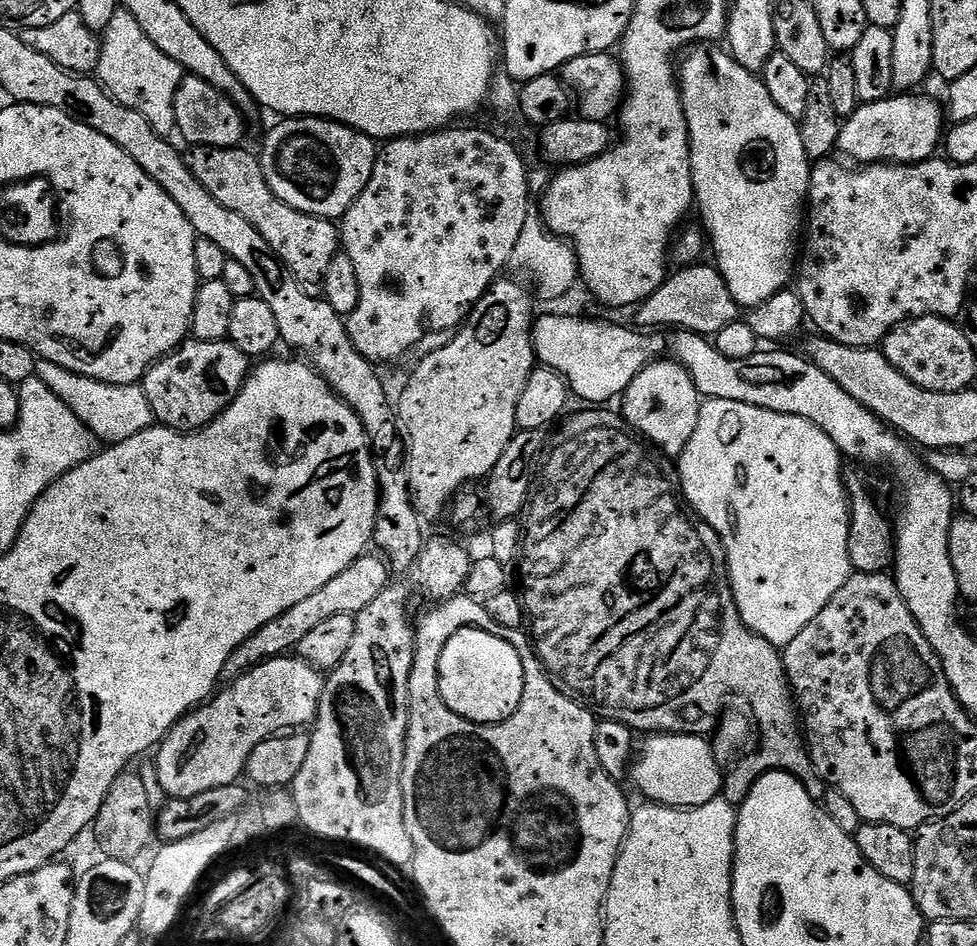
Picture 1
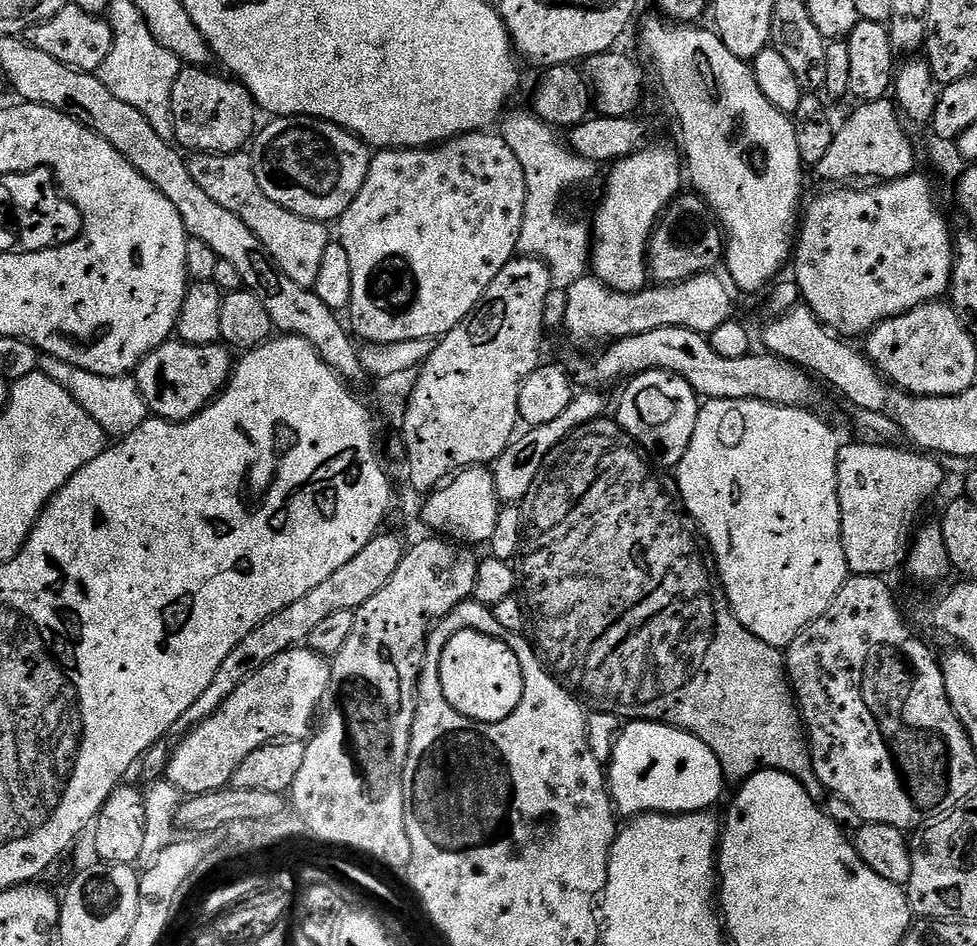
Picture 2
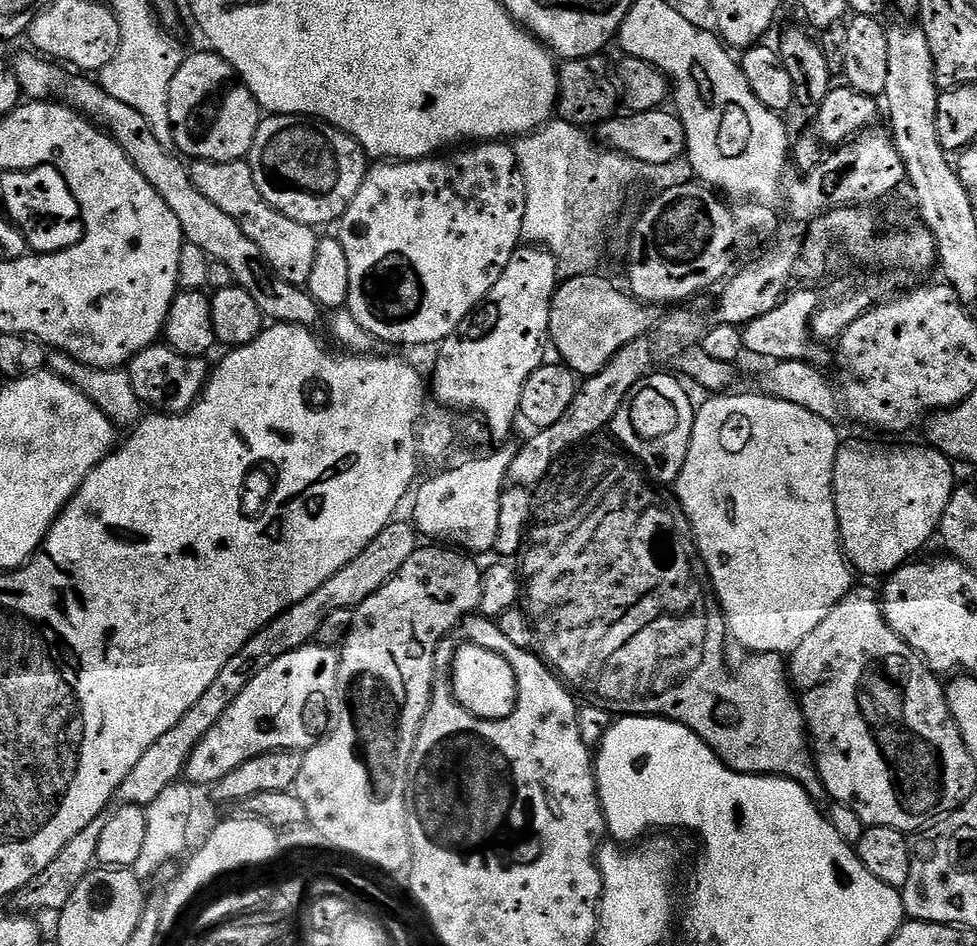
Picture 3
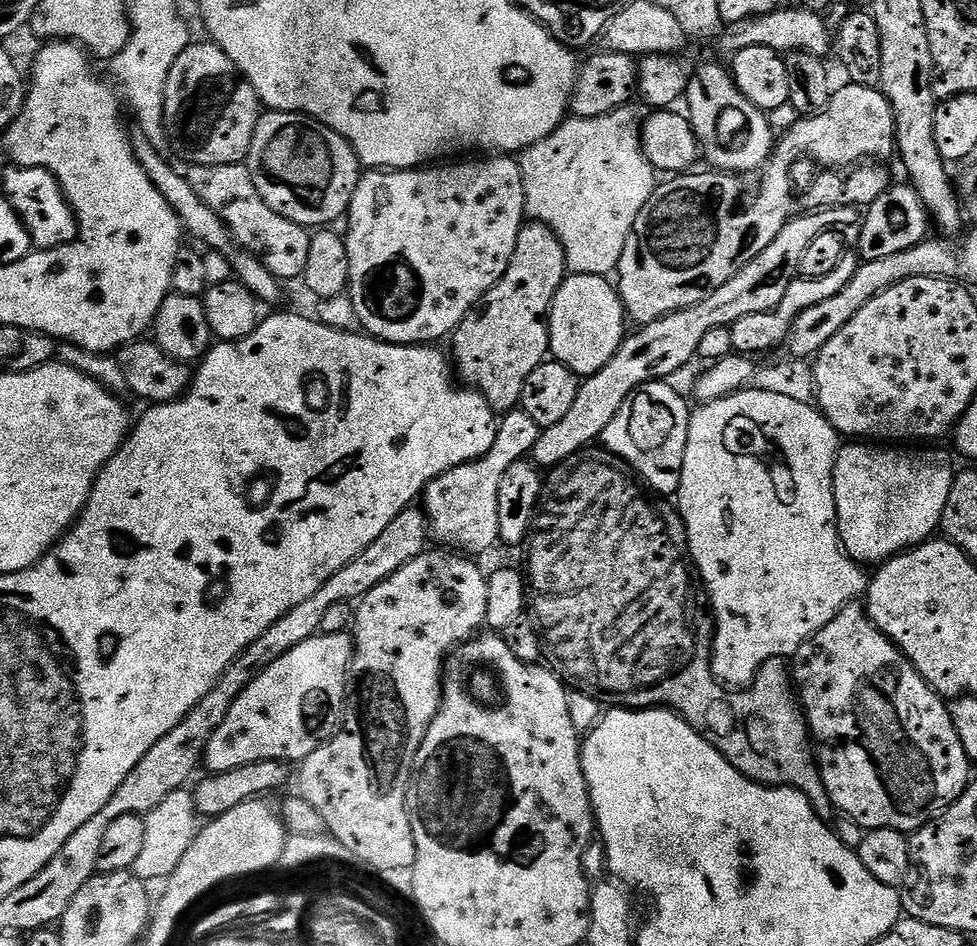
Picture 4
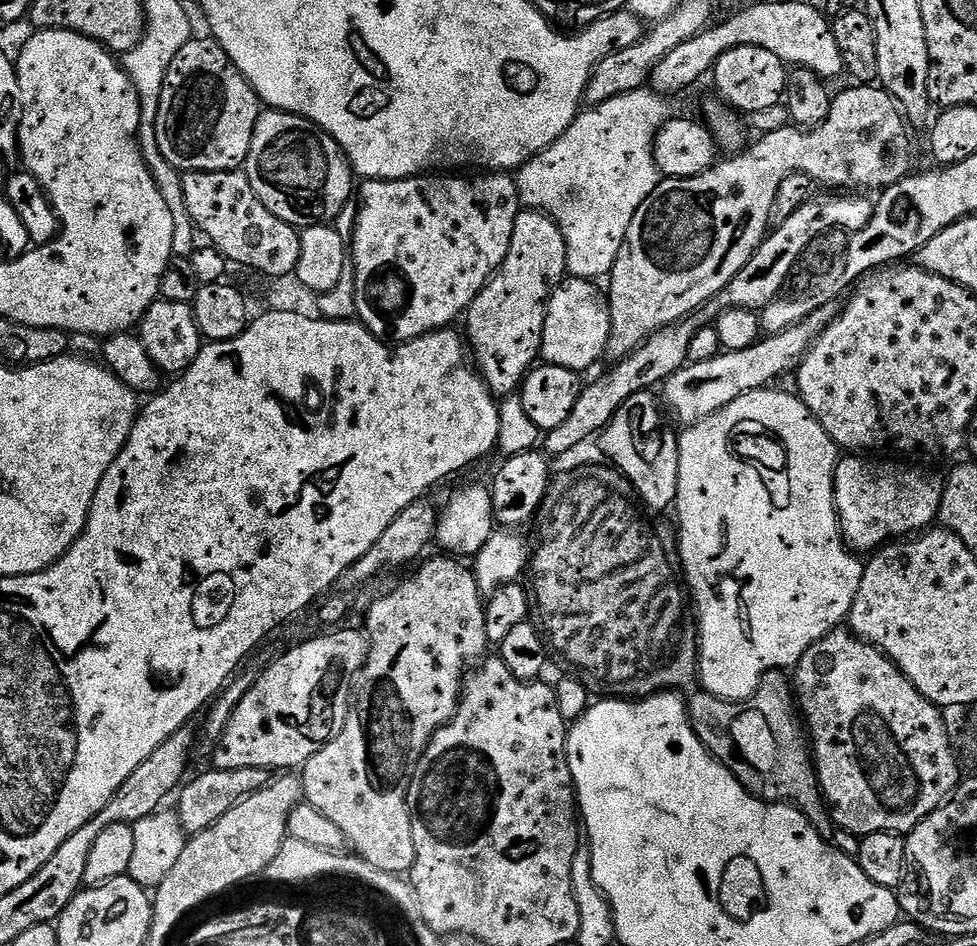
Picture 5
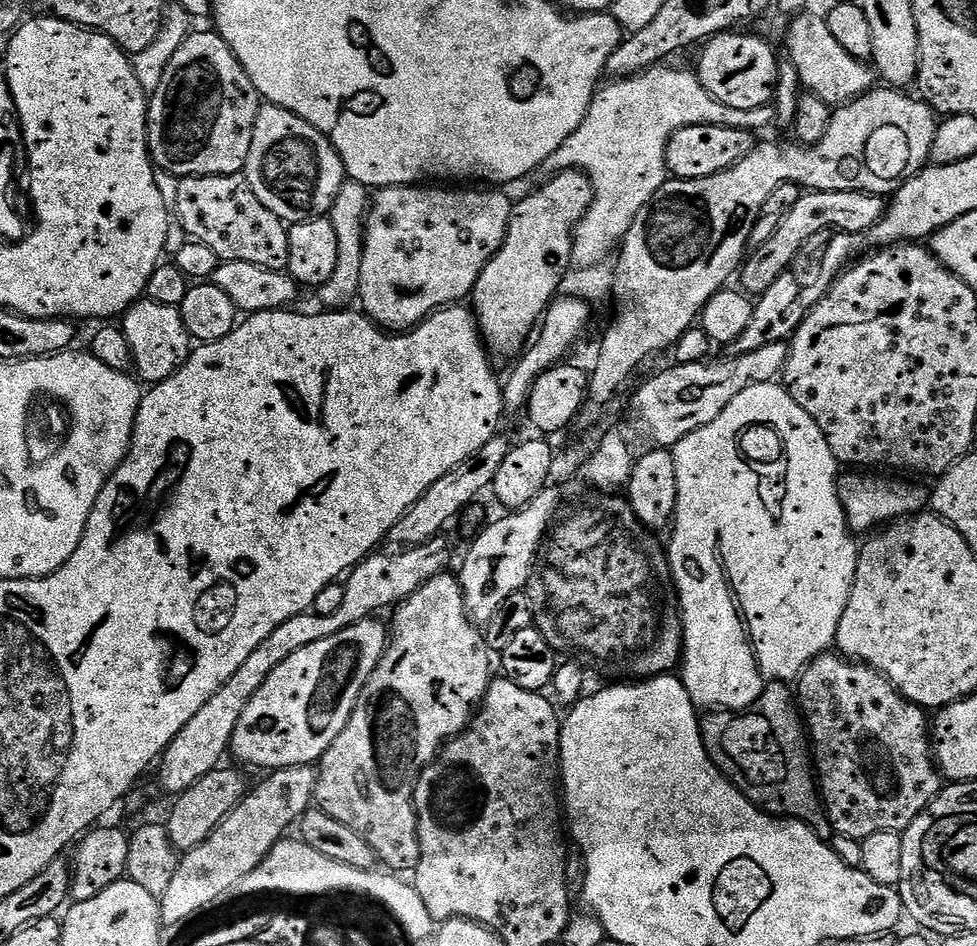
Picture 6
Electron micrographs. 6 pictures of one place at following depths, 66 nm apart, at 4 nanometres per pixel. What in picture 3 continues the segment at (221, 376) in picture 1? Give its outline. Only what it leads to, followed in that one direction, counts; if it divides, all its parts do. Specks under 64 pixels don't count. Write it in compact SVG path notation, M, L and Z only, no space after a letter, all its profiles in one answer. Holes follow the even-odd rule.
M157 342L137 354L126 365L126 371L141 405L148 407L149 404L152 407L149 409L160 414L175 414L188 411L204 391L210 375L208 362L203 356L183 356L169 348L167 343Z

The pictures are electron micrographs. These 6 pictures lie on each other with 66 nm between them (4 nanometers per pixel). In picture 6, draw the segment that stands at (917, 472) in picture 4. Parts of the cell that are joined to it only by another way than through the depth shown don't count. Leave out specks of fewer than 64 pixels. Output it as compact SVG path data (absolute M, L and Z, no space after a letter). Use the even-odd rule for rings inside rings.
M852 470L849 476L839 477L836 489L853 533L871 533L906 516L917 515L929 507L930 492L920 484L911 484L911 479L895 480L892 474L869 474L864 470Z

